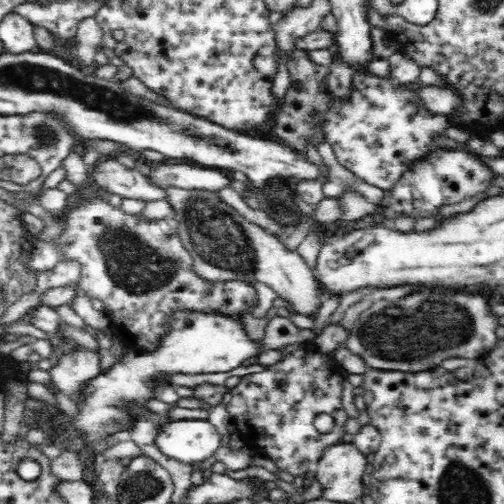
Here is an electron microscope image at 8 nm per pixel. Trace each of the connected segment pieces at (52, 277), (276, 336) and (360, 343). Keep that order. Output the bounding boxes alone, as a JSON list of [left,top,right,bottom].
[[34,261,82,294],[264,315,316,351],[342,292,496,372]]

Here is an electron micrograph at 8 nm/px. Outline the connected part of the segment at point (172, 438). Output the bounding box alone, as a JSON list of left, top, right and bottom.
[154,419,221,465]

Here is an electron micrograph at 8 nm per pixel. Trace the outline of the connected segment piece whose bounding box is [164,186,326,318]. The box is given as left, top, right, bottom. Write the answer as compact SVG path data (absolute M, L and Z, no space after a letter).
M165 188L164 200L174 211L173 223L193 258L198 276L206 280L262 282L290 303L300 315L315 318L325 294L318 289L314 270L297 251L287 250L284 238L246 220L233 206L220 200L218 191Z

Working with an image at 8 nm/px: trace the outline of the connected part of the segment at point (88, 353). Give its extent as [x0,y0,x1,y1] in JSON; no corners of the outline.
[50,347,101,402]

